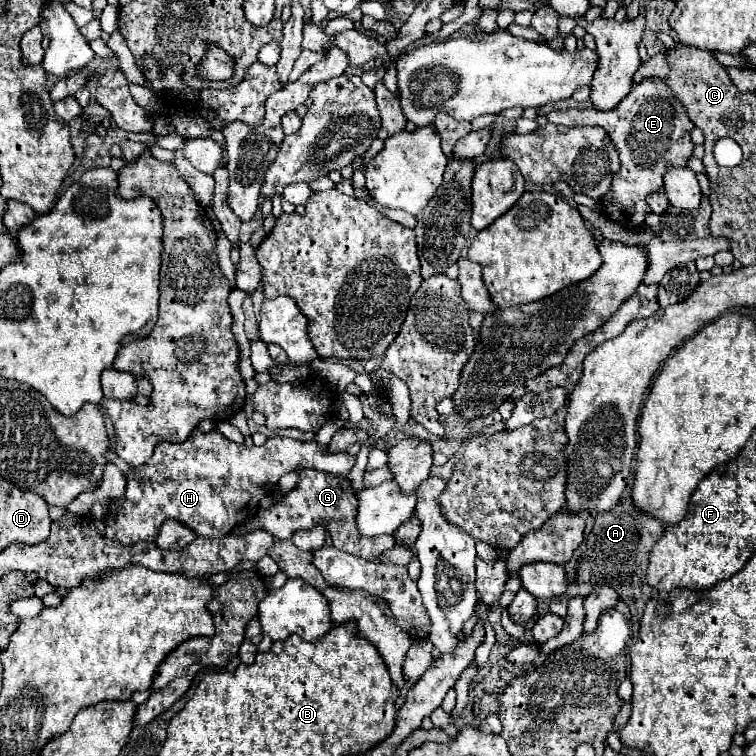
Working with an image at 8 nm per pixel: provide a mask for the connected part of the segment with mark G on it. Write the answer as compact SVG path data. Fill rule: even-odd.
M297 470L297 472L301 476L299 486L287 492L281 500L273 502L271 508L257 512L259 522L263 522L263 528L269 534L273 534L277 540L291 540L295 530L311 530L317 524L323 524L333 540L333 546L339 546L339 550L347 550L355 556L373 562L377 562L385 550L395 546L393 535L367 538L357 532L357 494L347 478L331 476L315 470Z

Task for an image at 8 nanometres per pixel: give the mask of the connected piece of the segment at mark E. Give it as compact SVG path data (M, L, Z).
M659 76L645 78L641 84L635 84L633 90L619 102L619 106L615 110L609 110L609 112L599 112L599 110L593 110L593 108L553 110L553 112L547 114L547 120L555 122L555 124L563 124L563 126L601 126L607 132L607 136L611 138L611 142L615 144L615 148L619 152L621 168L619 168L619 172L615 172L615 176L611 180L611 188L599 200L597 210L599 210L599 214L603 214L611 222L619 222L627 230L645 228L645 218L651 212L651 208L645 202L647 194L651 194L651 192L655 192L663 186L663 174L667 172L667 168L687 166L687 162L693 154L693 148L695 148L695 144L691 142L691 130L695 128L695 124L689 120L685 106L673 96L671 88Z

